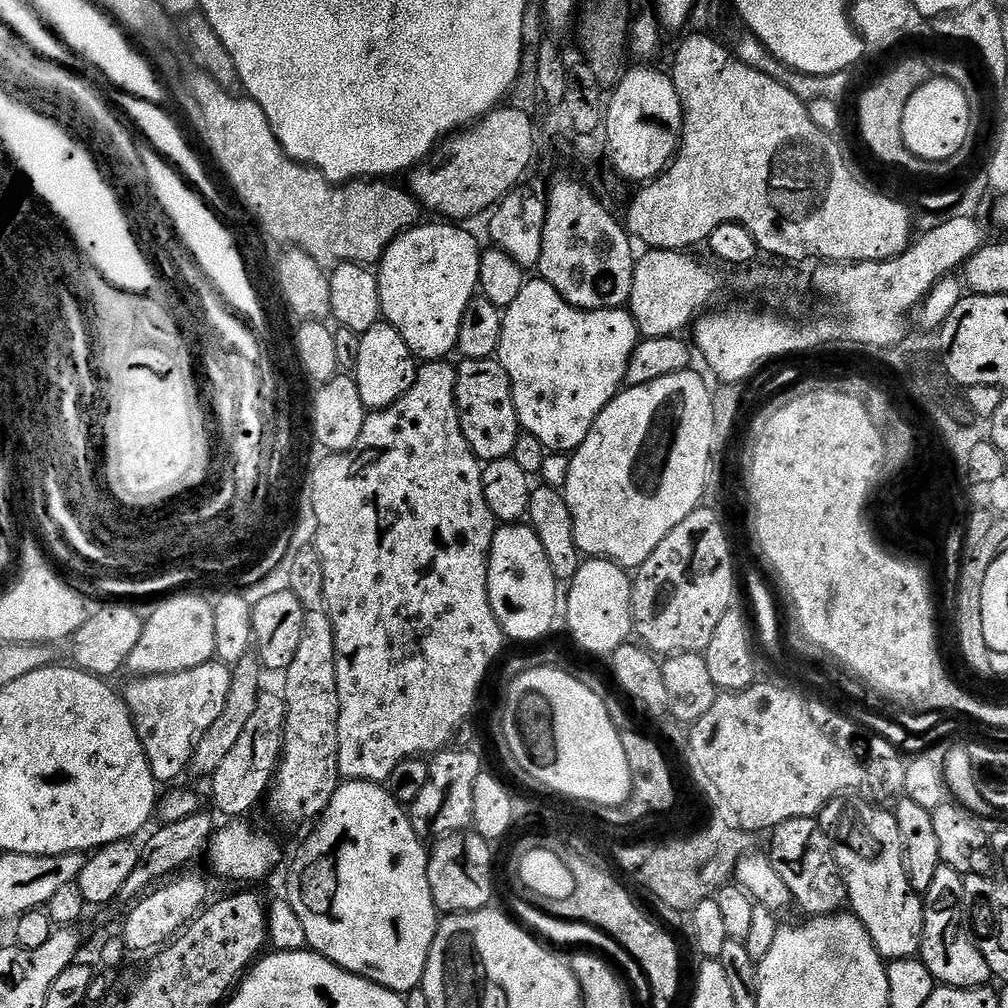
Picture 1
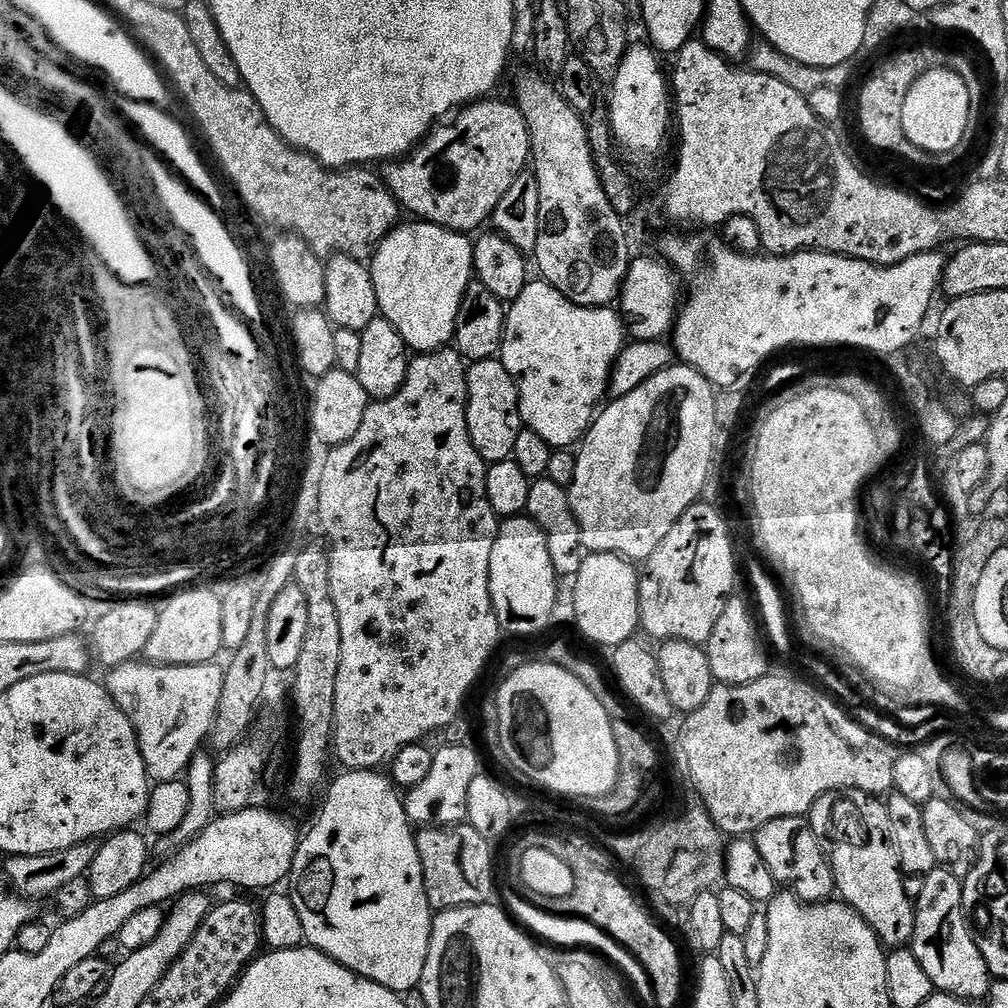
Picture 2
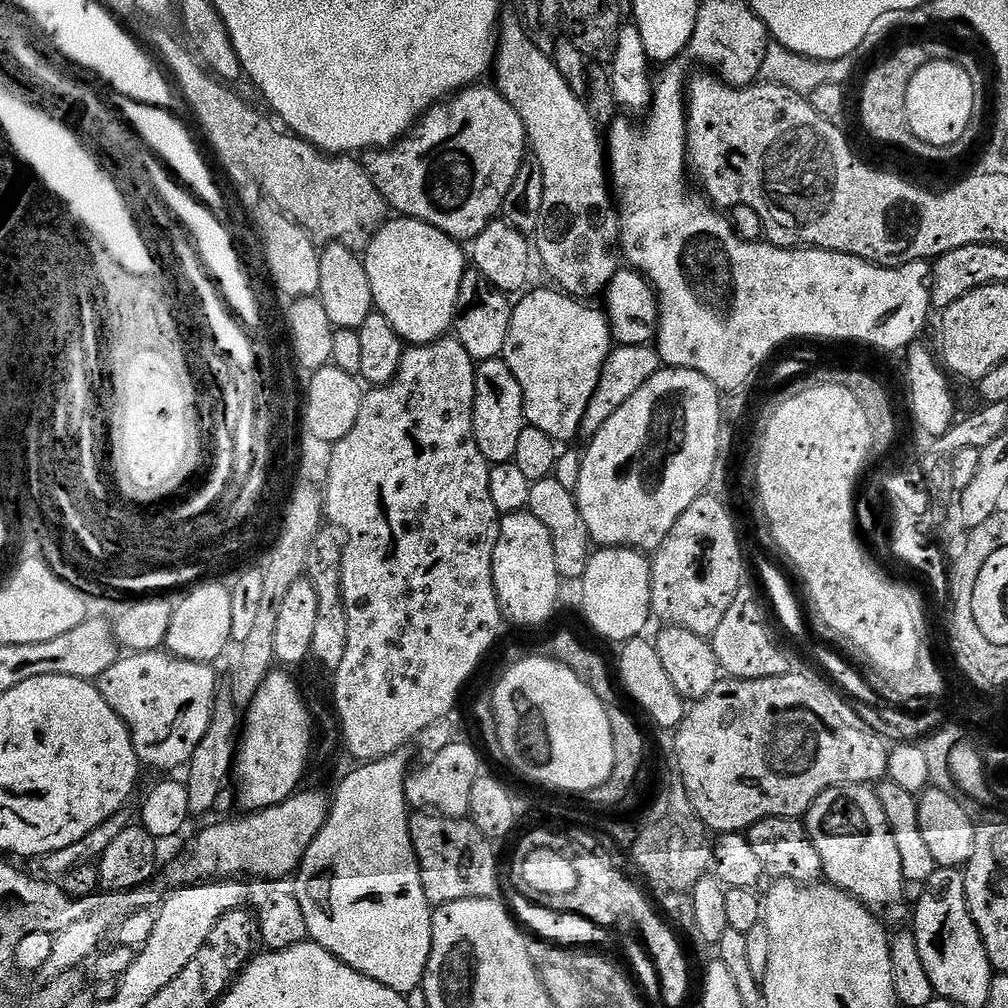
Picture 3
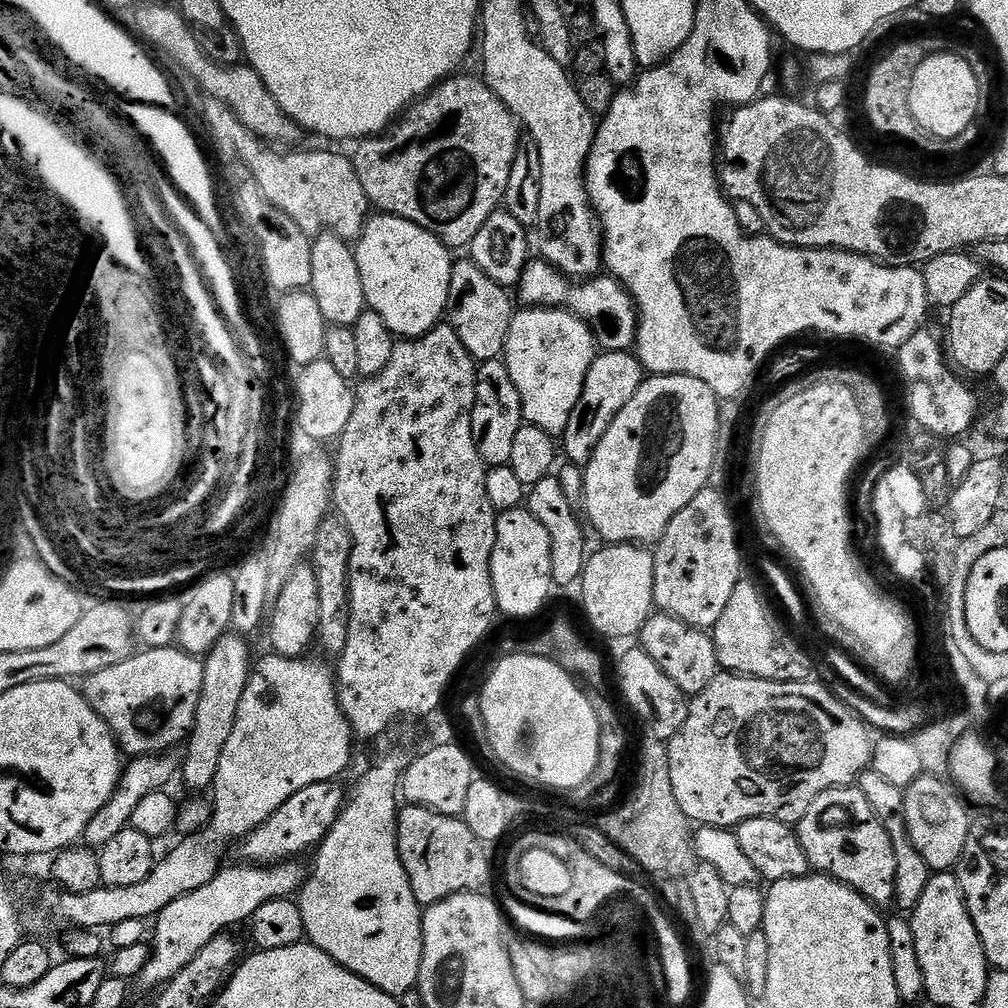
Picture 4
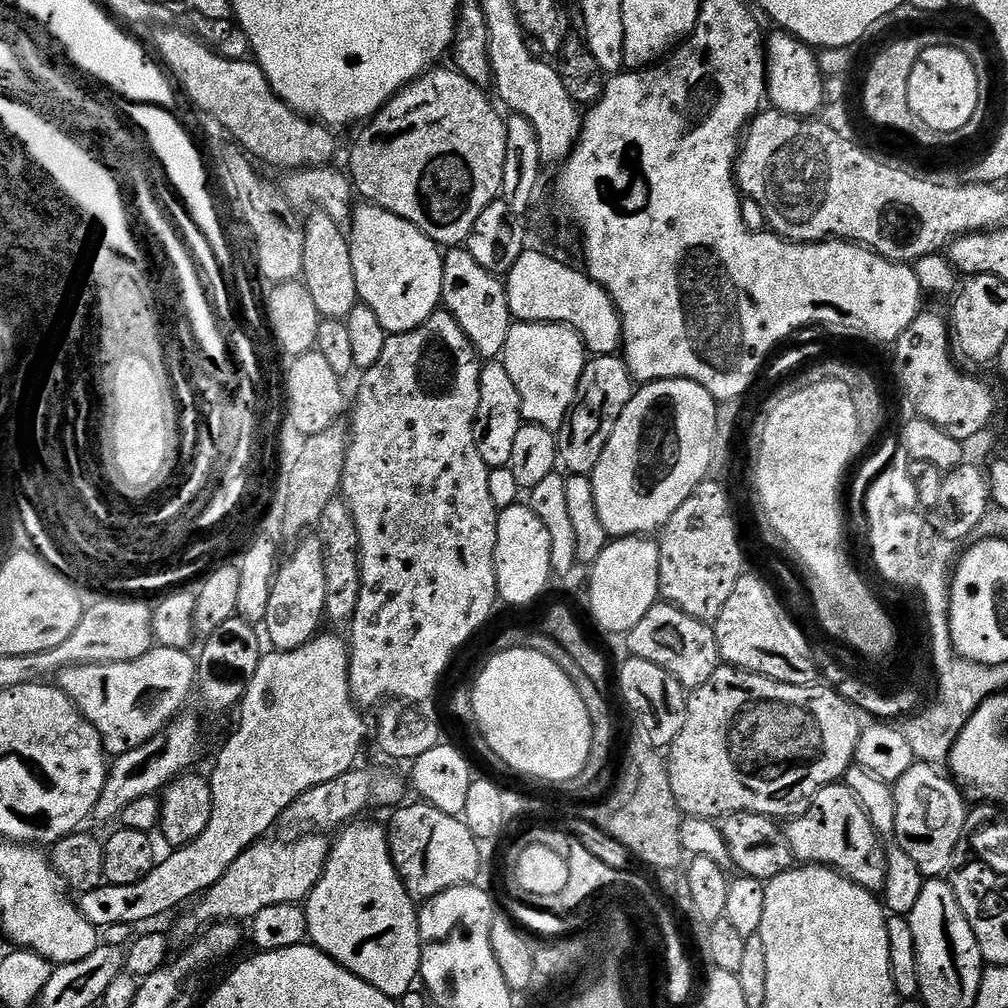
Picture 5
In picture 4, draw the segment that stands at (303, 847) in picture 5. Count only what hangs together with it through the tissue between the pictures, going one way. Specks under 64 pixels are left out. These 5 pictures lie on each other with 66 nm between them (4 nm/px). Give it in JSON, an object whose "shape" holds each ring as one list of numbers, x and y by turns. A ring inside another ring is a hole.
{"shape":[[284,861,269,866,241,864,223,867,218,875,198,890,175,899,156,917,154,934,150,936,148,961,140,971,138,984,144,988,163,989,215,936,230,930,234,924,247,923,258,906,266,901,293,897,306,879,299,861]]}

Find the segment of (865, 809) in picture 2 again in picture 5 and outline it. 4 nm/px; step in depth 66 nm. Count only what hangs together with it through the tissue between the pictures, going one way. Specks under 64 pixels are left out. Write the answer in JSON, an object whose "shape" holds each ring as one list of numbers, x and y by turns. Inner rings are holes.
{"shape":[[827,784,801,816,787,821,784,837,788,840,793,857,801,865,834,868,868,892,883,893,888,865,884,844,854,790,850,790,847,784]]}

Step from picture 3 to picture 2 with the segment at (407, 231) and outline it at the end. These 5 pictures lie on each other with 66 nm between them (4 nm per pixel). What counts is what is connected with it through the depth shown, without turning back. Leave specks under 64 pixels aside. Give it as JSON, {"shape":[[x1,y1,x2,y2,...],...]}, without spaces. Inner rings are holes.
{"shape":[[423,222,401,223,392,229,392,233,376,247,376,252,370,257,370,267,372,270,372,281,374,282,374,294,378,294,379,315,402,334,402,338,408,343,409,349,413,353,423,354,434,352,453,343,456,335,456,323,458,322,458,310,462,306,462,298,466,294,469,284,474,280,474,269,472,267,472,245,473,241,463,232,452,232,449,228,443,228,437,224,425,224]]}

